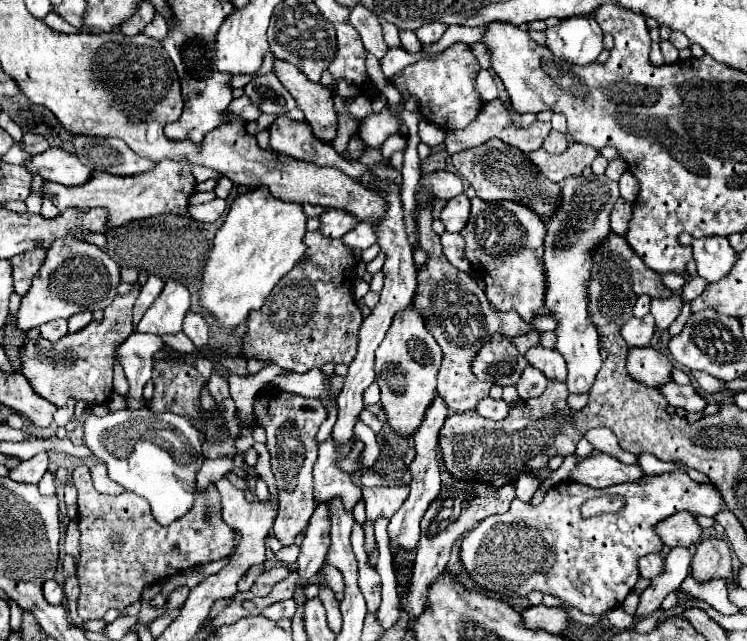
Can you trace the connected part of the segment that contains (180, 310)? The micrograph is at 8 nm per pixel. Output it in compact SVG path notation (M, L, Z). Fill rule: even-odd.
M166 283L164 291L152 303L138 323L140 333L176 335L182 329L184 313L190 309L190 293L180 283Z

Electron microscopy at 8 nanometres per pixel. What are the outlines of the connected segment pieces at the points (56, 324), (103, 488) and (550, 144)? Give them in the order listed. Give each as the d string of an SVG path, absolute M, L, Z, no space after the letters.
M60 319L60 321L52 321L52 323L44 323L40 327L40 333L48 339L48 341L58 341L60 337L64 337L68 333L66 329L66 319Z
M104 463L92 465L90 471L92 471L92 481L94 481L96 491L100 491L100 493L104 493L104 495L120 495L120 493L124 491L122 485L116 485L116 483L108 477L108 473L106 473L106 469L104 469Z
M552 131L552 133L546 137L546 141L544 141L542 147L544 147L548 153L552 153L552 155L560 155L560 153L566 151L566 147L568 147L568 139L566 139L564 133Z

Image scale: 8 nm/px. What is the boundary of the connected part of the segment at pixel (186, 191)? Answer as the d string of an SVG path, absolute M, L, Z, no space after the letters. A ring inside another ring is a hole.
M162 159L154 165L154 169L148 169L146 173L138 173L138 175L116 176L94 171L92 181L88 181L88 185L66 187L58 183L46 183L44 193L50 193L60 213L68 207L80 207L80 209L106 207L110 211L112 227L120 227L126 221L146 219L146 217L160 215L160 213L174 213L174 215L188 217L186 199L190 193L194 193L194 183L196 179L192 175L192 165L186 159L180 159L180 161Z

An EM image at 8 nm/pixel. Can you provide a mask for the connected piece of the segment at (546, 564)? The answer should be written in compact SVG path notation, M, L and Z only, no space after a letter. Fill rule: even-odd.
M672 471L664 475L644 477L640 483L626 483L626 485L612 485L606 489L592 489L582 483L562 481L560 485L552 487L544 501L538 507L530 503L522 503L514 499L510 509L504 515L486 517L476 529L472 529L462 541L462 565L474 577L474 581L498 595L528 595L532 589L542 593L550 593L560 597L562 601L570 603L572 607L580 609L586 615L604 615L606 611L622 605L626 595L632 591L638 575L636 561L644 553L660 553L662 543L660 537L654 535L654 525L664 517L670 517L676 511L692 511L696 515L716 517L724 509L724 499L720 491L714 489L710 483L696 483L684 471ZM602 495L620 495L624 497L624 507L616 513L602 513L594 517L582 517L580 507L594 497Z

